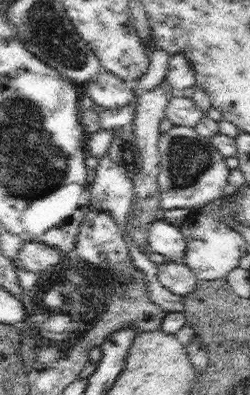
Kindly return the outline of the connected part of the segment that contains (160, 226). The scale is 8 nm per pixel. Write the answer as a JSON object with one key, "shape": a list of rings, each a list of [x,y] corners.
{"shape":[[[161,217],[152,225],[152,231],[150,231],[151,251],[166,255],[172,262],[186,262],[188,240],[184,234],[182,226],[172,225]]]}

